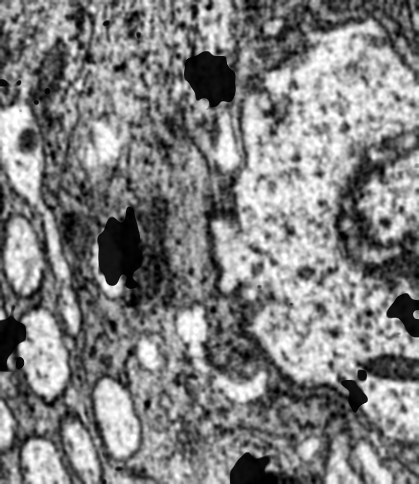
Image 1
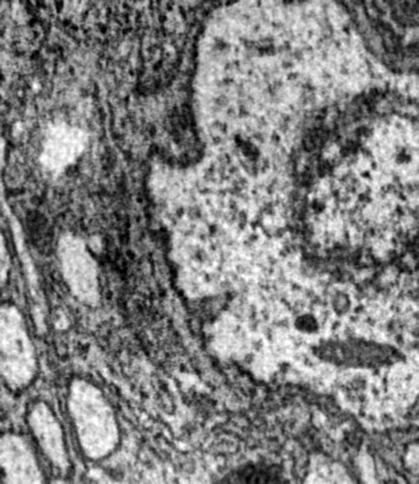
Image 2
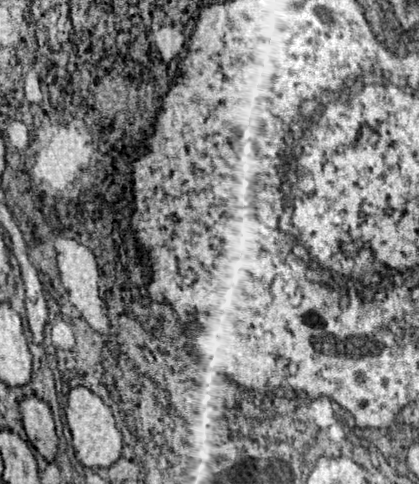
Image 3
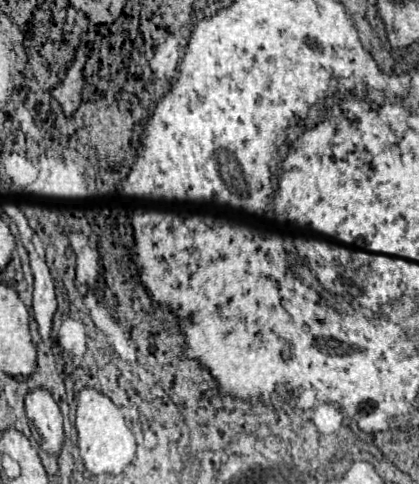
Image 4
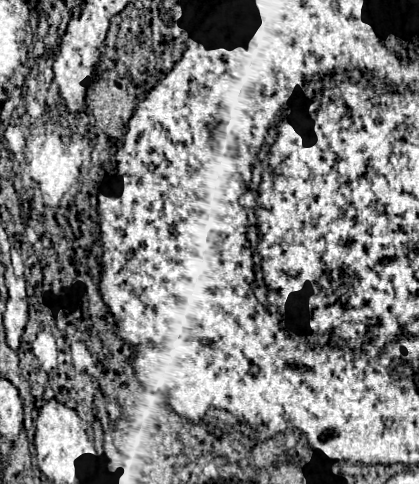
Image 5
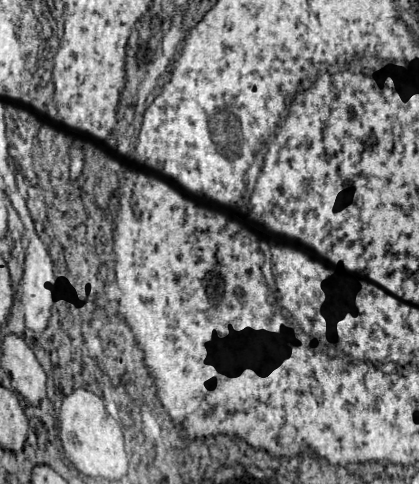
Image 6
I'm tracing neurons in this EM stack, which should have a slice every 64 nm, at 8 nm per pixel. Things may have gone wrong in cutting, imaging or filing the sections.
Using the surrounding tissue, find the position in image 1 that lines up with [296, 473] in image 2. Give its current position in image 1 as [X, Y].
[319, 483]

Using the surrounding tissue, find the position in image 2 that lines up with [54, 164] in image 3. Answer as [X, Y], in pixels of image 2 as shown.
[55, 157]

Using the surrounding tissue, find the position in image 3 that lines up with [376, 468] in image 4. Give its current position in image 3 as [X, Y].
[366, 467]

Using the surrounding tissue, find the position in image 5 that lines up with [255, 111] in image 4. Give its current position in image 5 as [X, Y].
[258, 91]

